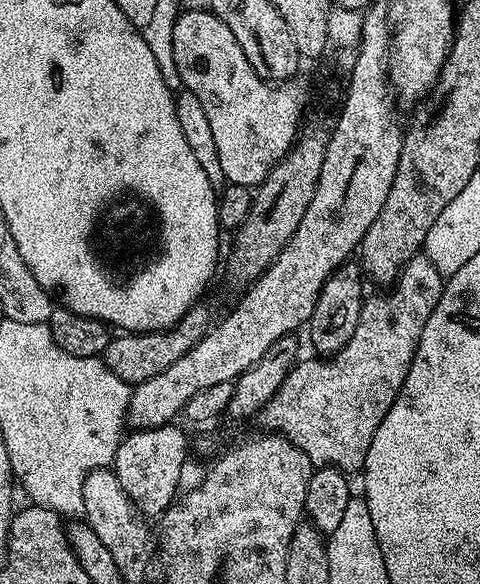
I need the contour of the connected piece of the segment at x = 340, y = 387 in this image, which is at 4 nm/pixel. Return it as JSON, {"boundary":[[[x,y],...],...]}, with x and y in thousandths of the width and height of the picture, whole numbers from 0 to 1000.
{"boundary":[[[856,440],[815,493],[760,514],[746,560],[738,560],[738,574],[729,574],[729,587],[721,587],[713,601],[690,606],[681,615],[658,615],[667,618],[625,615],[610,623],[592,646],[588,663],[579,663],[573,676],[550,693],[546,716],[558,733],[552,736],[613,759],[613,765],[627,769],[648,786],[652,798],[704,803],[725,813],[733,813],[740,803],[742,808],[756,805],[779,738],[788,738],[788,724],[804,717],[804,704],[813,704],[829,670],[846,656],[879,560],[888,560],[896,533],[904,533],[925,485],[927,476],[917,473],[892,440]]]}

